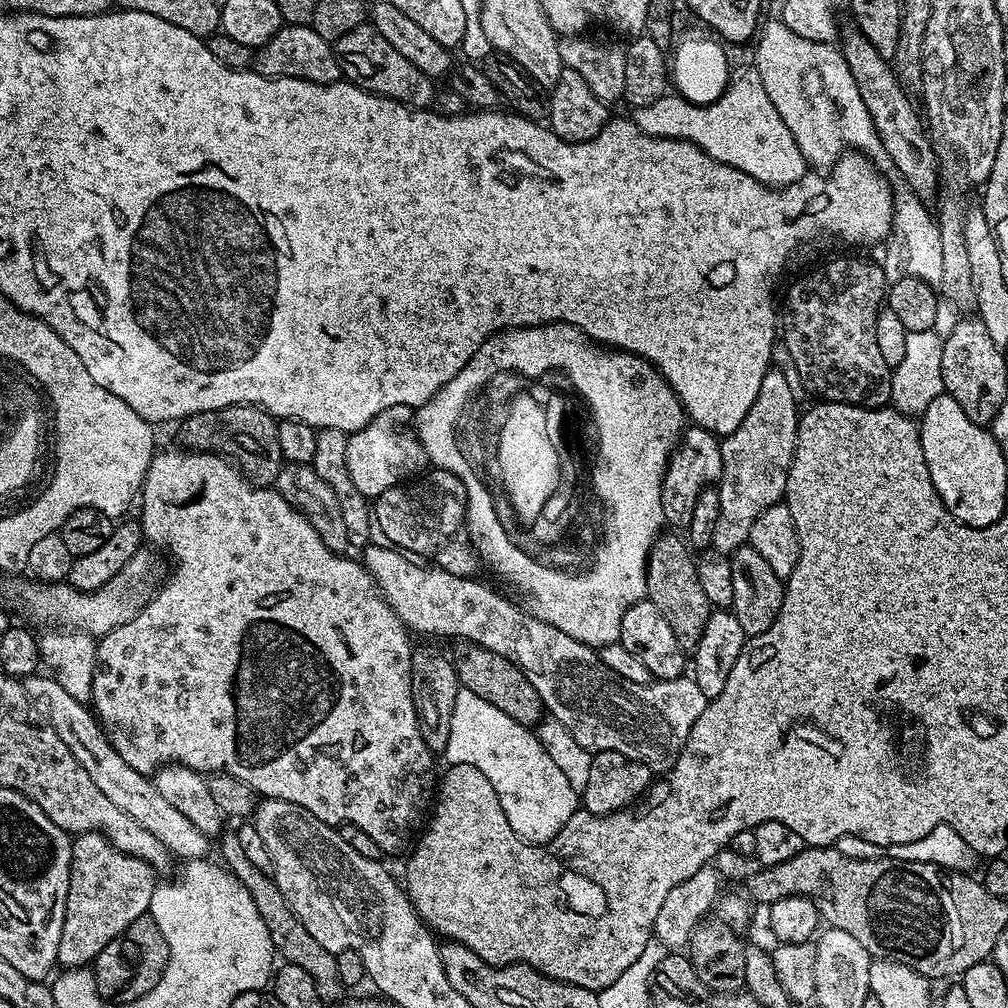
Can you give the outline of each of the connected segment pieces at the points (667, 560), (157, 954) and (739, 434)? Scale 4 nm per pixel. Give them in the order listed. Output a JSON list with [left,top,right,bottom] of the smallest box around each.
[[647,539,714,650],[94,915,168,1006],[711,370,796,554]]

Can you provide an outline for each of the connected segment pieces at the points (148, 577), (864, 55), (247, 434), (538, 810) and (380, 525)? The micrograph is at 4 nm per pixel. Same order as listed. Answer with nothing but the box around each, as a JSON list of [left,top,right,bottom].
[[16,551,158,638],[842,30,941,201],[183,404,286,486],[442,690,578,844],[375,467,477,577]]

